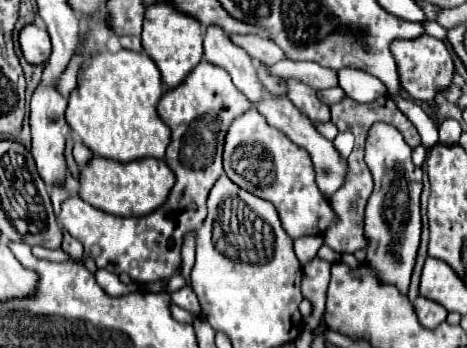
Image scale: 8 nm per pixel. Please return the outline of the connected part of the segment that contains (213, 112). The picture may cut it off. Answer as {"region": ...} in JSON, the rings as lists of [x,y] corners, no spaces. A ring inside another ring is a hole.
{"region":[[[203,59],[201,67],[191,71],[175,91],[165,91],[157,105],[161,121],[171,129],[165,163],[175,173],[175,185],[167,201],[143,217],[115,217],[79,197],[69,197],[61,205],[59,223],[83,243],[85,253],[95,259],[99,269],[115,275],[127,273],[133,283],[155,283],[177,275],[185,235],[197,231],[207,217],[207,195],[223,173],[221,153],[227,127],[247,109],[251,109],[251,103],[235,89],[231,77]]]}

